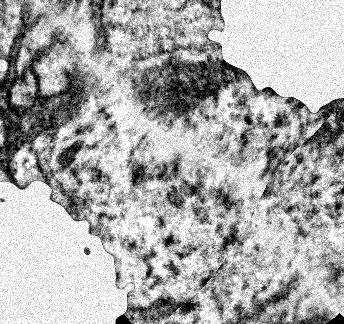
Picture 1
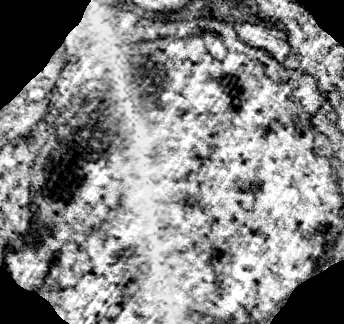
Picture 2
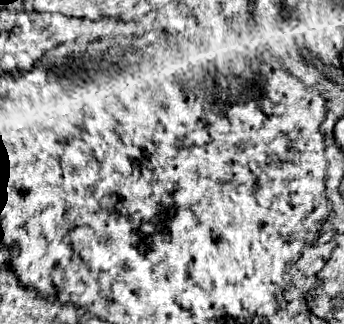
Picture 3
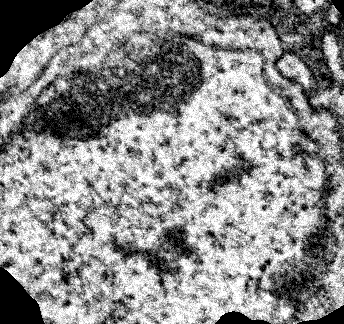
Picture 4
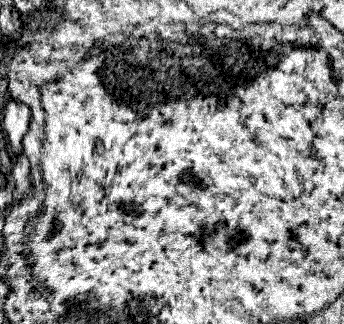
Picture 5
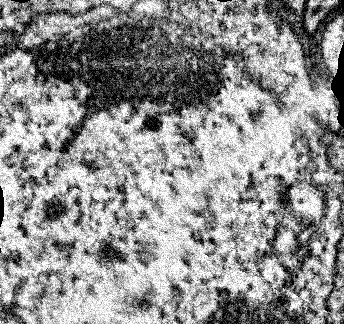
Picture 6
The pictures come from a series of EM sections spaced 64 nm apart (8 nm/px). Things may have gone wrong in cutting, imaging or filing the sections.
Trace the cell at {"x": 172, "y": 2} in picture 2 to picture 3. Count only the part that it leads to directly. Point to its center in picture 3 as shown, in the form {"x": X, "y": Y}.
{"x": 326, "y": 39}

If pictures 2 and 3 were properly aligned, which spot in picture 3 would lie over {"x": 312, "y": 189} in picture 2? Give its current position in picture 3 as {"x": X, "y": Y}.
{"x": 250, "y": 290}

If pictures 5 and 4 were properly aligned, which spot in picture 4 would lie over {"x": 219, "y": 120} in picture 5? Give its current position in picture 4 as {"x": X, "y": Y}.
{"x": 107, "y": 153}

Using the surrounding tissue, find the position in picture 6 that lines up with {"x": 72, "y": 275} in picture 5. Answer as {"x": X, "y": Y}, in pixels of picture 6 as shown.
{"x": 261, "y": 260}

